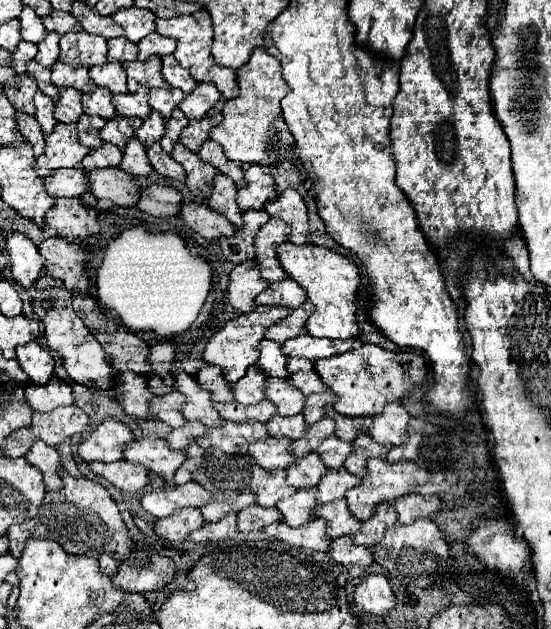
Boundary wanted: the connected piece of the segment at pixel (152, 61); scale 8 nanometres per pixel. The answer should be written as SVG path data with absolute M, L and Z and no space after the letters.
M151 56L145 62L133 60L133 62L121 62L127 70L127 88L129 92L135 92L137 86L147 86L147 88L167 88L169 84L161 76L161 58Z

